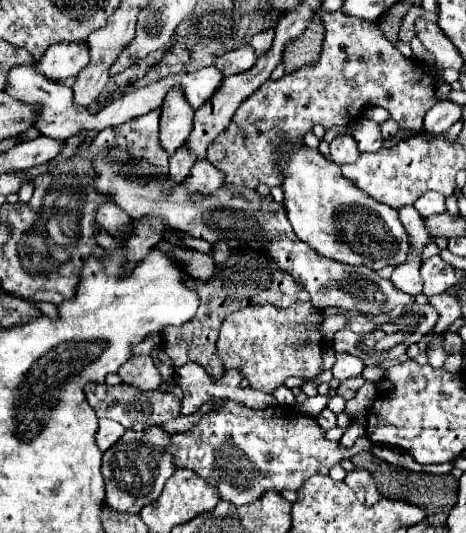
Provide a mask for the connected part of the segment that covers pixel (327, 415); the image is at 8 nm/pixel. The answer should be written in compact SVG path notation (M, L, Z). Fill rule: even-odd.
M325 407L325 409L323 409L315 419L317 419L317 423L319 423L325 431L327 431L327 429L331 429L331 427L335 427L335 421L337 421L335 413L333 413L331 409L327 409L327 407Z

